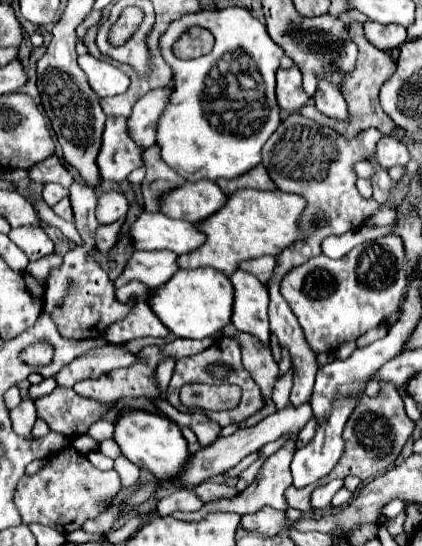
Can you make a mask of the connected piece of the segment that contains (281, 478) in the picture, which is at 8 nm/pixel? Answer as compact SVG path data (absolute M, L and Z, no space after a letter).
M290 439L286 441L274 455L270 455L262 467L258 469L256 473L256 479L252 483L252 487L246 487L238 497L234 497L234 501L214 501L214 503L206 503L200 511L196 513L182 513L182 511L176 511L172 513L176 519L182 519L182 521L200 521L204 519L204 515L210 515L212 511L232 511L232 513L238 513L238 515L246 515L246 513L256 513L260 511L262 507L272 507L272 509L278 509L278 511L286 511L288 509L288 503L284 499L284 491L292 485L292 475L290 475L290 461L294 457L294 451L296 451L296 439Z

